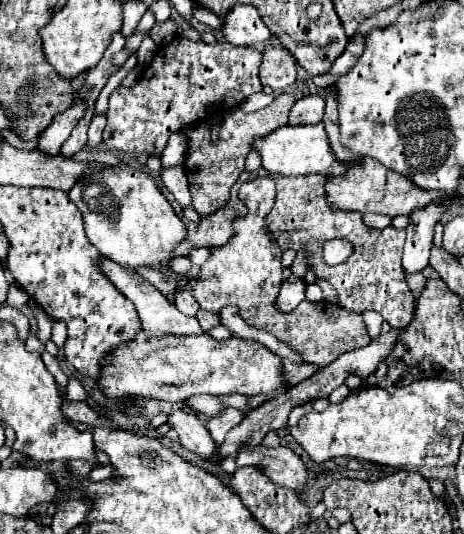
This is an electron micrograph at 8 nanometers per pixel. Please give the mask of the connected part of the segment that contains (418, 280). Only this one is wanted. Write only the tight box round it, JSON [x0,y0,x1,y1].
[405,273,425,297]

